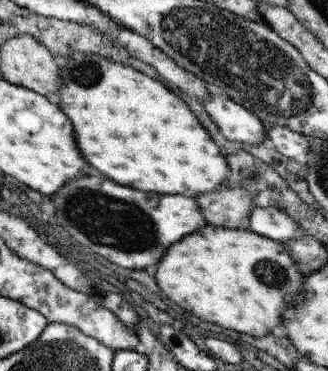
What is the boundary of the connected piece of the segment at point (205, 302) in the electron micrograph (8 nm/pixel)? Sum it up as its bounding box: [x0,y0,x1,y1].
[155,224,303,336]

